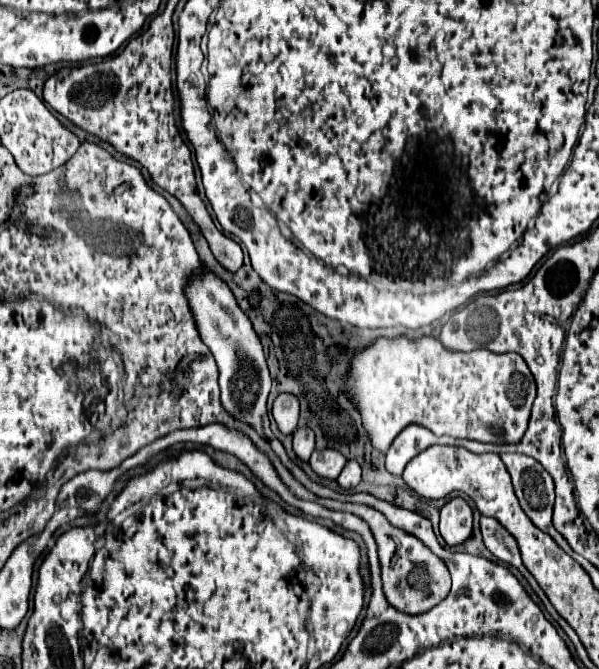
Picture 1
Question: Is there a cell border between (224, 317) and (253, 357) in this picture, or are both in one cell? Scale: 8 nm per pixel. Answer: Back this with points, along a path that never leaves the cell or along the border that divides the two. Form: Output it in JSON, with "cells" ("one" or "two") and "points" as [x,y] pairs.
{"cells":"one","points":[[241,339]]}

